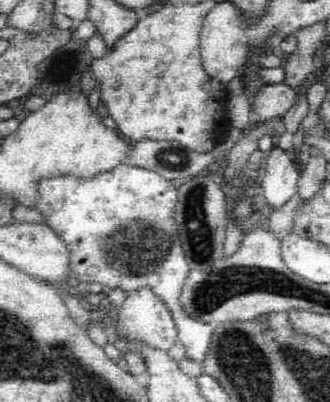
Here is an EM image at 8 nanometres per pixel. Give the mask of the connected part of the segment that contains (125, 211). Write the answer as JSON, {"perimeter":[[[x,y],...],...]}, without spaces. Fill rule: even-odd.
{"perimeter":[[[122,162],[111,172],[98,173],[92,178],[74,177],[74,174],[66,177],[43,177],[37,185],[37,192],[34,205],[38,201],[38,210],[48,218],[48,227],[67,245],[67,251],[71,255],[68,268],[78,274],[78,280],[100,282],[102,286],[110,288],[120,286],[126,292],[150,287],[152,294],[158,295],[158,299],[162,299],[170,309],[178,329],[178,341],[185,346],[185,356],[202,365],[212,340],[214,325],[194,320],[181,305],[181,288],[191,268],[185,260],[182,241],[173,217],[177,203],[177,183],[165,180],[149,169]]]}

